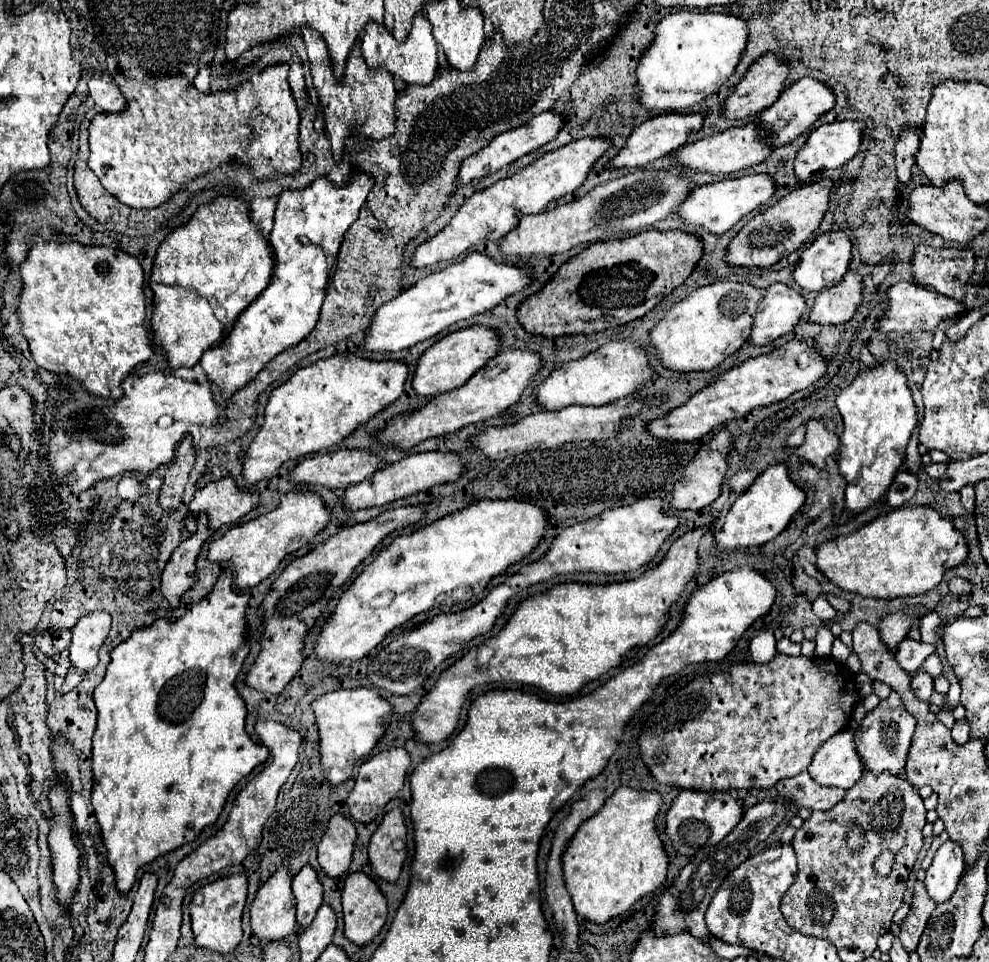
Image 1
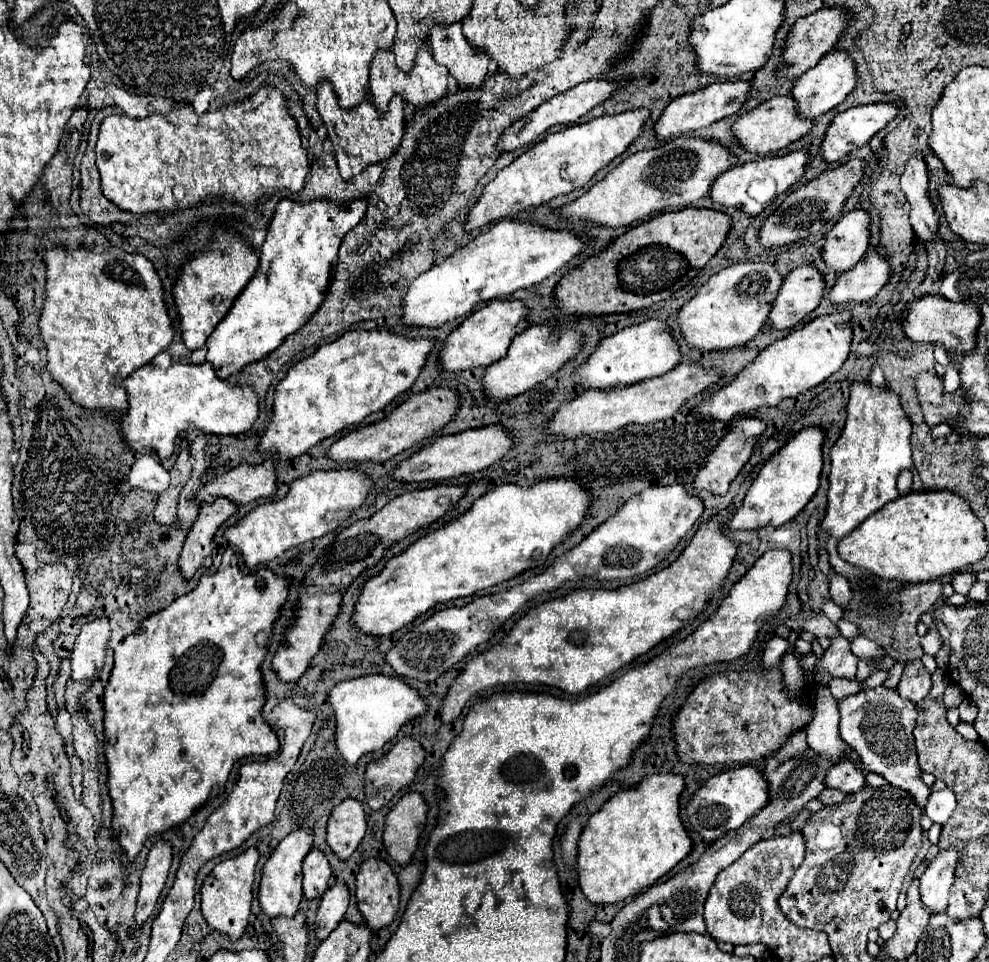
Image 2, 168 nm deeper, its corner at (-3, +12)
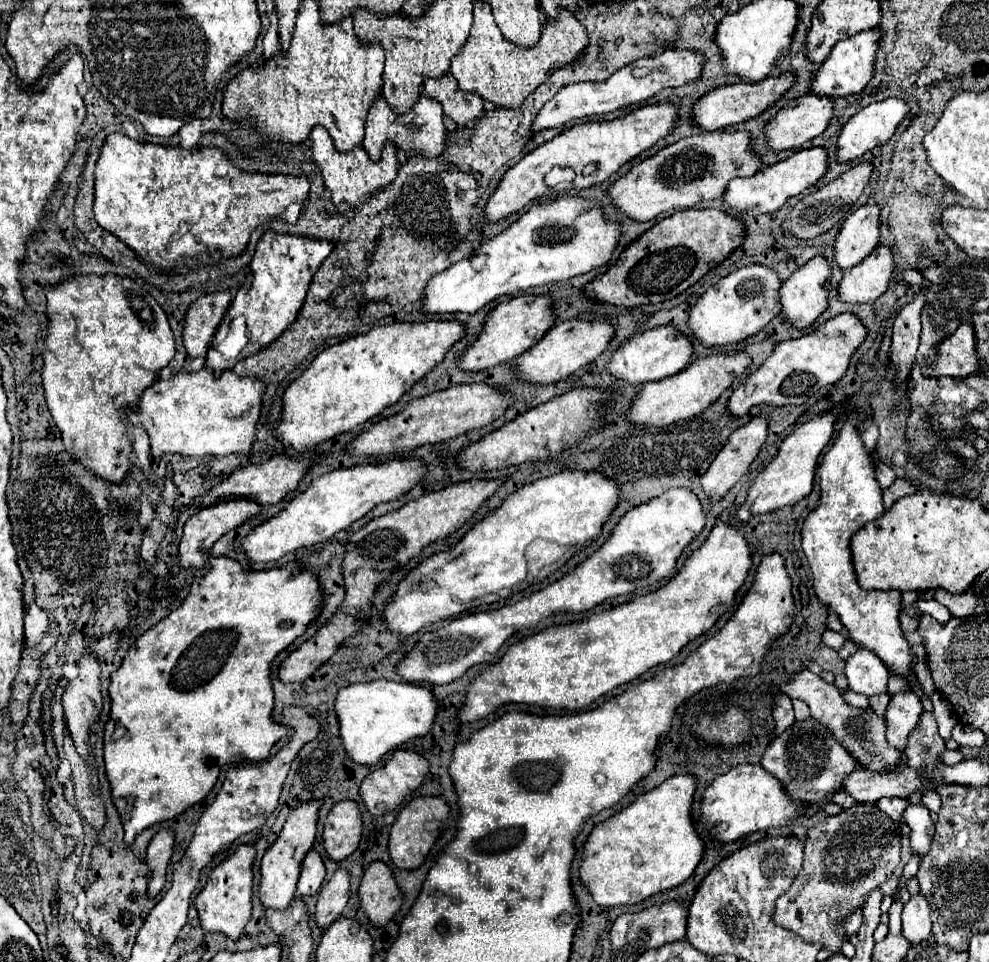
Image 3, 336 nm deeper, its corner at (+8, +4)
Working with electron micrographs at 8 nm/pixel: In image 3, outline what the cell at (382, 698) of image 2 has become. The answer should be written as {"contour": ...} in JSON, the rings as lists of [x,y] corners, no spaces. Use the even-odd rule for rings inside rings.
{"contour":[[[392,680],[350,684],[338,690],[334,702],[340,724],[340,740],[346,756],[356,764],[370,766],[378,764],[386,752],[392,752],[402,742],[428,734],[438,708],[440,704],[434,700],[428,688]]]}

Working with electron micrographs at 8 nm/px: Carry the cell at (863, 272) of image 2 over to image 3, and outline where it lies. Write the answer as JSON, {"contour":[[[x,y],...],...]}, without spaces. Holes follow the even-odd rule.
{"contour":[[[878,246],[860,264],[846,270],[838,284],[840,302],[874,302],[880,298],[892,278],[892,252],[888,246]]]}

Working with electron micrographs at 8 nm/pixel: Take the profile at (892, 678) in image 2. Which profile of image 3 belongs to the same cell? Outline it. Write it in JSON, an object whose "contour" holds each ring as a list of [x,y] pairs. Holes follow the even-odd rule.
{"contour":[[[884,692],[884,694],[874,694],[874,696],[870,696],[870,706],[876,710],[878,716],[884,716],[888,702],[890,702],[890,694],[886,694],[886,692]]]}

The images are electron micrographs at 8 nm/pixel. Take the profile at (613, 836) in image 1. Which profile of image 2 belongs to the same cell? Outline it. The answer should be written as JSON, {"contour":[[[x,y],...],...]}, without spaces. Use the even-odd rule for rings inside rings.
{"contour":[[[653,774],[635,788],[617,792],[593,814],[579,838],[579,886],[595,904],[623,902],[653,886],[693,848],[679,818],[679,798],[685,780],[679,774]]]}

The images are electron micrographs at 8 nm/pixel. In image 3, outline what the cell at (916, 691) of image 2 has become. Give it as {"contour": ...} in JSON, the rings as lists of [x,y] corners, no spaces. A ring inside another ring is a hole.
{"contour":[[[912,688],[894,694],[886,708],[888,742],[898,750],[904,750],[906,738],[916,728],[920,714],[922,714],[922,704],[920,704],[920,698],[912,692]]]}

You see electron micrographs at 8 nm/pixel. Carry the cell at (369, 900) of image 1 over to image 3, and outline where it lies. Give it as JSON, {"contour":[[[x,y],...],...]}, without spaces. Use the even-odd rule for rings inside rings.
{"contour":[[[372,862],[358,888],[360,908],[374,926],[386,926],[402,904],[402,894],[396,886],[392,870],[384,862]]]}

